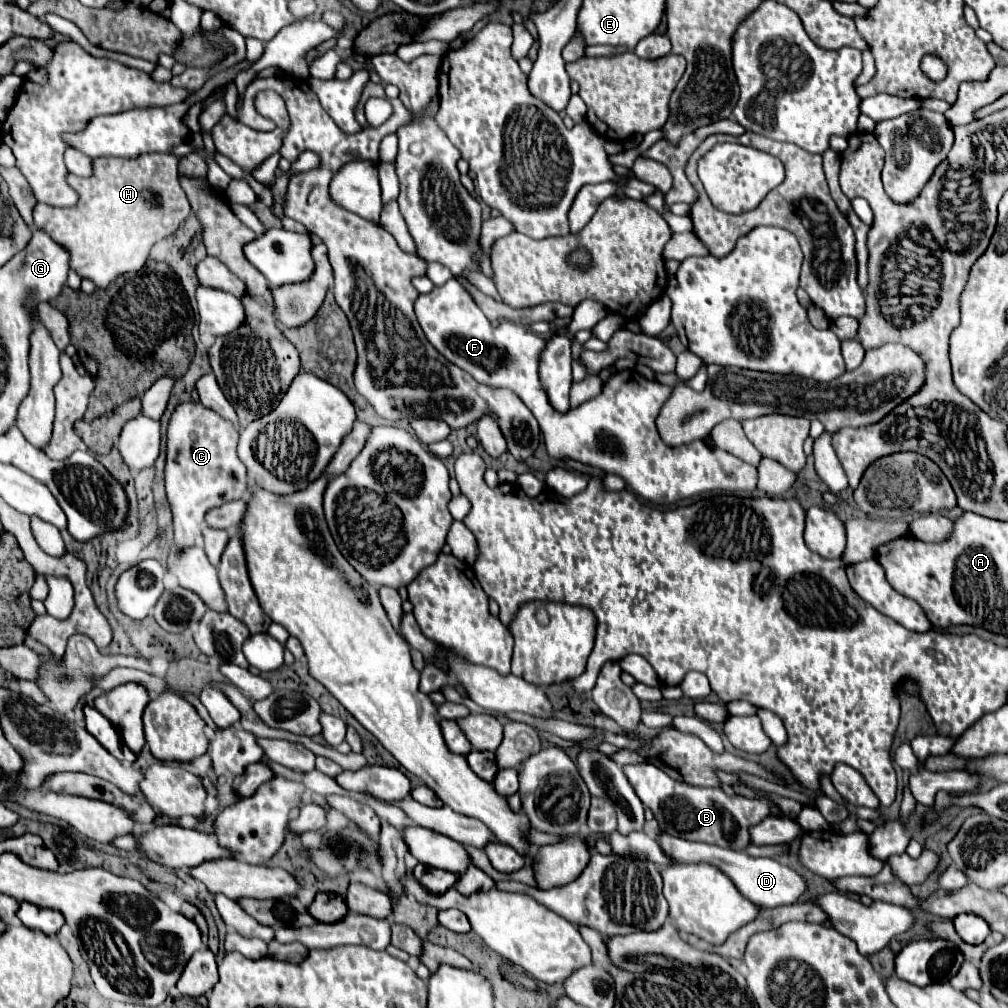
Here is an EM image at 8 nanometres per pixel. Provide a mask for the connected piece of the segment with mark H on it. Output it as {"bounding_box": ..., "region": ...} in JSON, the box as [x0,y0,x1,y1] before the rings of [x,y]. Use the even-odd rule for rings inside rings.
{"bounding_box":[34,155,190,287],"region":[[[142,155],[142,159],[98,157],[92,177],[68,175],[68,183],[78,191],[80,201],[70,209],[38,203],[34,207],[34,223],[70,251],[70,267],[80,277],[92,279],[96,287],[108,287],[118,275],[140,271],[148,261],[152,245],[172,235],[190,215],[190,203],[178,183],[178,163],[180,157],[176,155]]]}

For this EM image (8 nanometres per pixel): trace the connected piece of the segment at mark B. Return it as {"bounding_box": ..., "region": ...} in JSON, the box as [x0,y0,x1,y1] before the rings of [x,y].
{"bounding_box":[622,763,776,851],"region":[[[654,763],[624,765],[622,769],[642,803],[652,809],[654,817],[660,823],[660,829],[688,841],[702,841],[742,851],[750,845],[750,827],[766,819],[770,815],[770,809],[776,807],[776,803],[766,795],[760,795],[758,799],[748,799],[742,795],[726,795],[720,787],[694,787],[674,781]]]}

